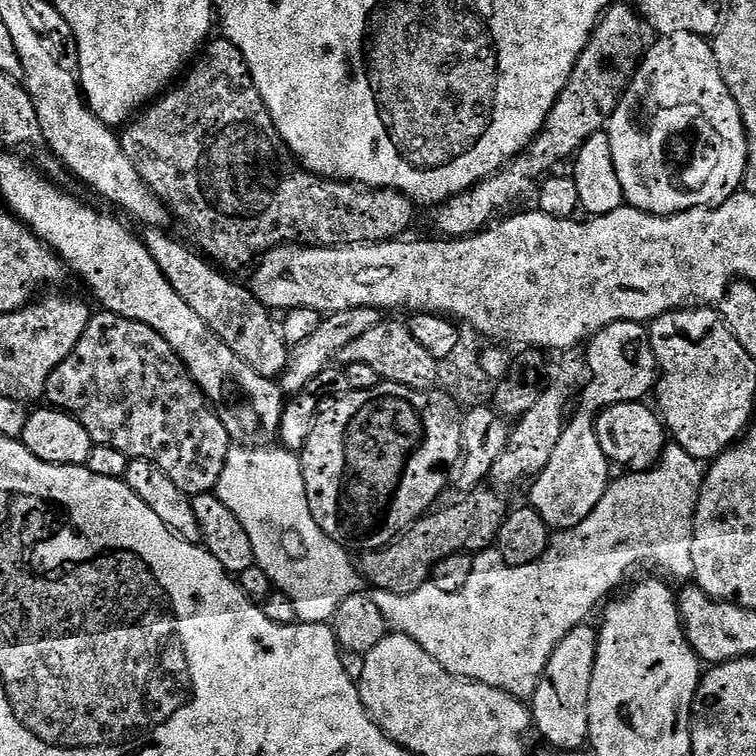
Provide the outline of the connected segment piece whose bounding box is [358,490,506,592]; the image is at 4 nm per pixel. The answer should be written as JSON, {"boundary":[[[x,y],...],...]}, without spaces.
{"boundary":[[[482,491],[465,495],[461,504],[452,504],[441,512],[428,512],[388,544],[361,551],[360,560],[358,556],[361,577],[382,592],[413,592],[429,583],[433,566],[442,558],[455,552],[475,554],[489,547],[500,533],[506,507],[494,493]]]}

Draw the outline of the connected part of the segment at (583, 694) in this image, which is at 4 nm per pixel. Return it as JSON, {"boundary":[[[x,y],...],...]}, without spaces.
{"boundary":[[[581,626],[570,630],[562,642],[550,654],[546,670],[538,682],[530,701],[530,711],[535,731],[556,752],[578,751],[589,743],[588,739],[588,695],[592,677],[592,660],[596,656],[595,627]]]}

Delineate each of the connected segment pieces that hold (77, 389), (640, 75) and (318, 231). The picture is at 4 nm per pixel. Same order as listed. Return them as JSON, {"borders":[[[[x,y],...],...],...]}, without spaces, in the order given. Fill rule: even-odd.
{"borders":[[[[107,310],[93,315],[74,350],[55,373],[51,396],[51,403],[57,409],[82,422],[93,445],[113,447],[124,458],[150,461],[190,498],[212,492],[220,480],[230,447],[226,426],[222,426],[170,342],[166,342],[158,330],[150,330],[150,326],[142,322],[122,318]]],[[[694,34],[665,36],[657,41],[653,48],[651,45],[645,51],[640,67],[636,69],[636,75],[633,76],[619,104],[608,118],[606,131],[610,138],[610,154],[614,154],[614,170],[618,170],[618,183],[622,186],[625,205],[642,210],[650,216],[673,216],[675,212],[685,212],[691,208],[715,206],[736,195],[744,183],[744,170],[748,165],[748,141],[744,135],[744,123],[740,117],[740,111],[718,70],[718,62],[712,53],[711,43],[705,37]]],[[[223,38],[209,39],[203,45],[199,55],[191,61],[187,71],[167,91],[157,95],[124,130],[125,132],[121,131],[118,136],[120,146],[126,154],[126,158],[130,158],[130,162],[135,166],[136,173],[140,175],[140,179],[147,184],[158,199],[164,201],[165,205],[170,209],[171,215],[173,217],[177,216],[196,235],[196,240],[200,243],[200,246],[198,246],[199,251],[209,261],[215,262],[217,265],[225,264],[225,266],[220,265],[225,269],[240,267],[242,264],[240,259],[250,255],[251,252],[263,254],[287,243],[311,246],[313,248],[340,248],[344,244],[382,244],[385,240],[395,240],[403,237],[407,233],[404,231],[411,226],[412,219],[416,216],[415,210],[412,209],[414,207],[413,201],[405,196],[403,192],[395,192],[393,188],[369,188],[367,184],[354,184],[346,180],[317,176],[315,172],[308,171],[300,163],[299,159],[293,156],[291,150],[285,146],[284,139],[278,134],[278,130],[272,121],[272,116],[254,86],[252,75],[248,72],[248,67],[238,50],[238,46],[234,46]]]]}

